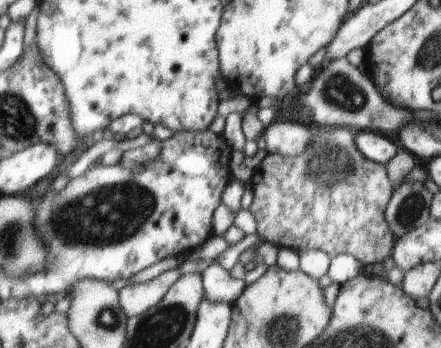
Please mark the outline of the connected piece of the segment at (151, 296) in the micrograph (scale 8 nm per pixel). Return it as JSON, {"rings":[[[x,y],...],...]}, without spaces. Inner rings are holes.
{"rings":[[[173,268],[162,272],[148,282],[121,288],[118,290],[118,300],[122,311],[127,317],[135,317],[155,307],[174,280],[179,277],[179,268]]]}

